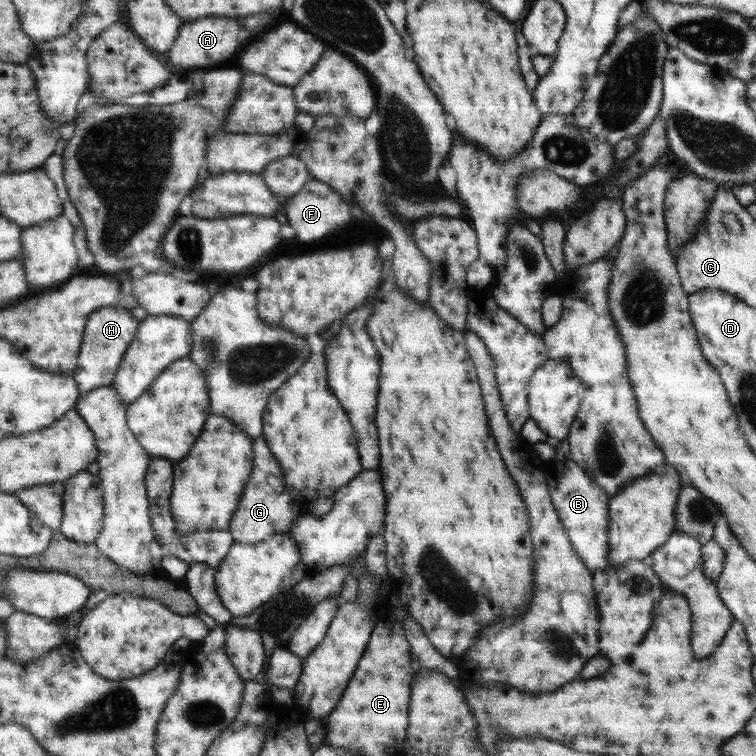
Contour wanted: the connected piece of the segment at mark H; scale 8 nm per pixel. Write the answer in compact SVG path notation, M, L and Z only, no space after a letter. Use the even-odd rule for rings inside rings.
M122 307L100 308L87 316L84 336L78 352L77 367L73 372L79 396L111 384L128 345L136 336L138 325L136 318Z

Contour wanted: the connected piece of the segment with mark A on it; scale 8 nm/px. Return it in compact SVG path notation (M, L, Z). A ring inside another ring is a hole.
M206 16L193 21L182 23L176 41L168 49L163 59L174 70L189 72L194 69L209 69L216 62L229 59L237 54L244 46L244 34L242 33L242 19L218 18L218 16Z

